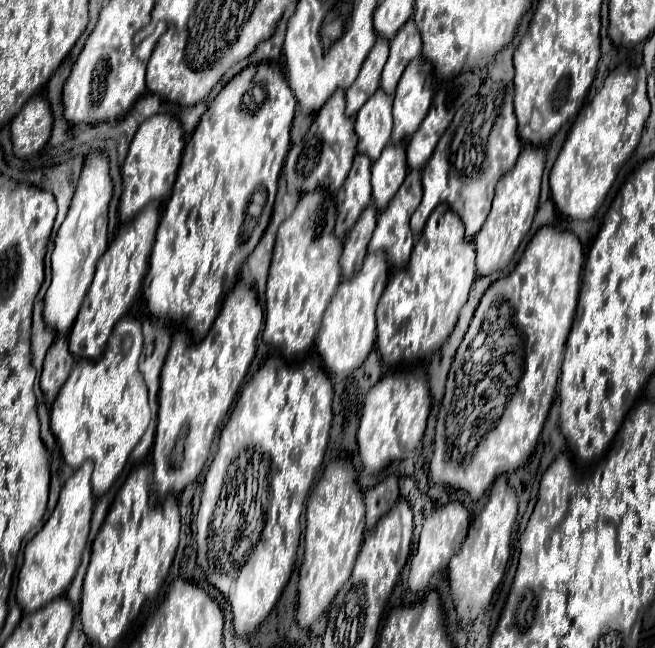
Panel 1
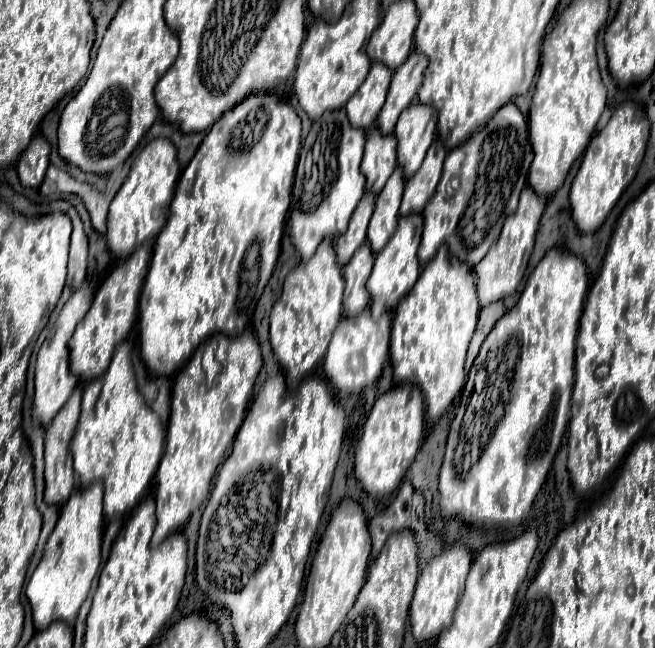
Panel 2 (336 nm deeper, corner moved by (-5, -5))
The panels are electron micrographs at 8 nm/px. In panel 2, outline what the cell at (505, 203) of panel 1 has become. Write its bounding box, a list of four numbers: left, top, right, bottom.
[475,185,547,307]

